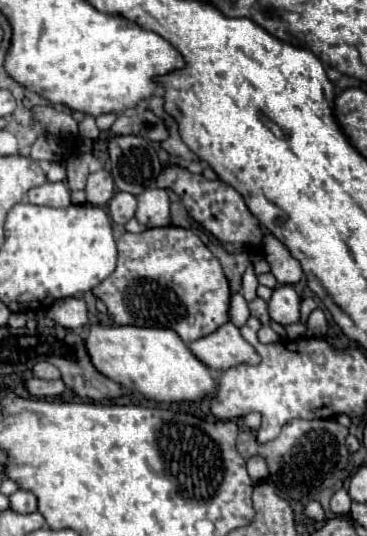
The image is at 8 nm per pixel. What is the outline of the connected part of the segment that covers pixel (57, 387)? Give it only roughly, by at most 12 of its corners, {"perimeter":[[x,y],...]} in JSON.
{"perimeter":[[33,377],[27,389],[35,397],[53,397],[65,391],[63,379]]}

